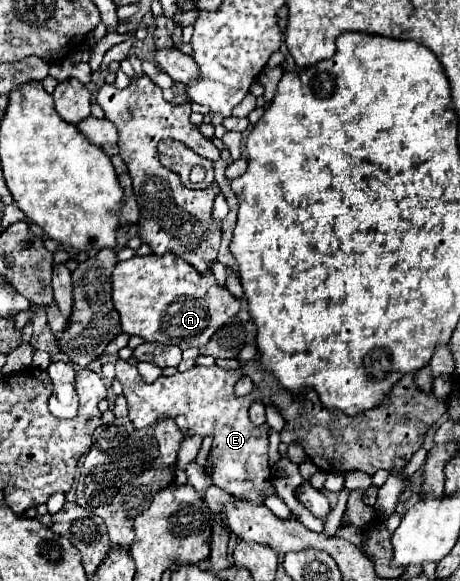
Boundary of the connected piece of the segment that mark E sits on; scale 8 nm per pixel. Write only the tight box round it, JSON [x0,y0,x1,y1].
[115,360,275,502]

